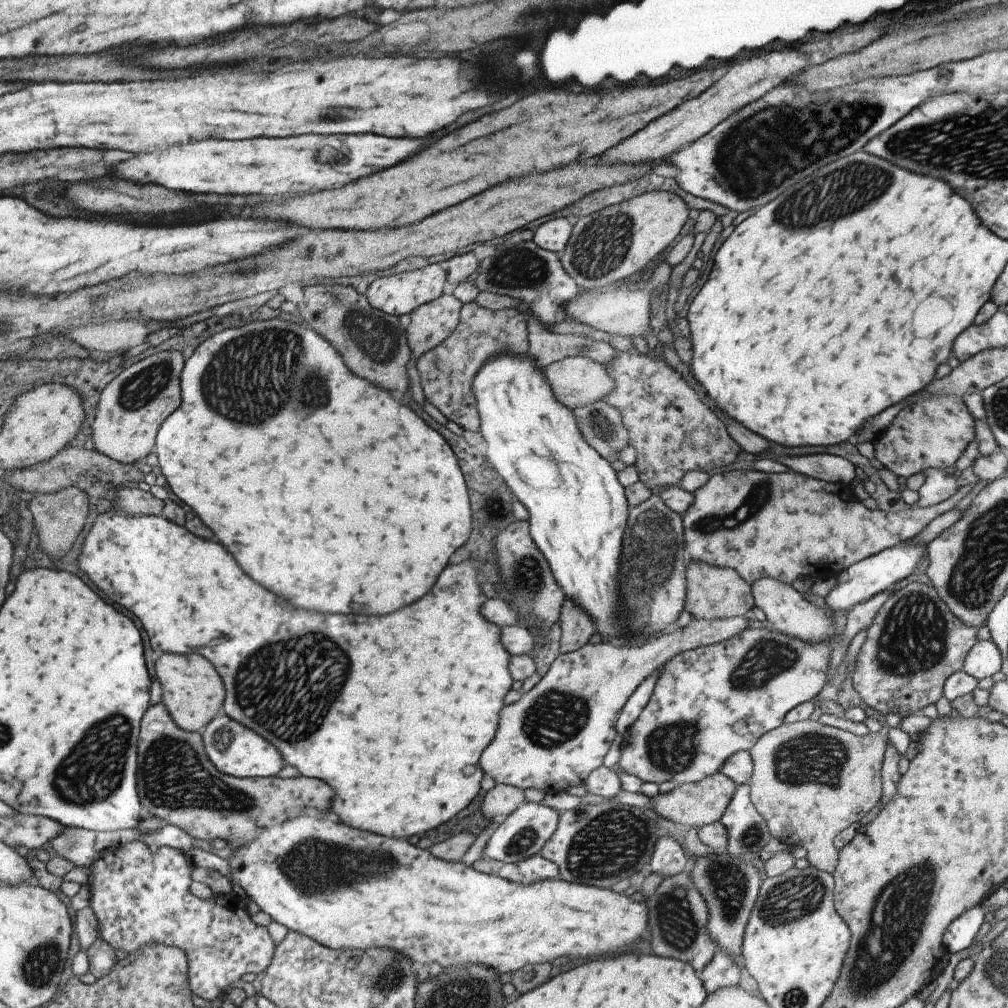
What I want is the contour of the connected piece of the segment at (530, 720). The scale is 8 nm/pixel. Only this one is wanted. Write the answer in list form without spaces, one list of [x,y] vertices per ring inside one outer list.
[[[743,615],[725,619],[694,619],[682,628],[674,628],[671,634],[661,634],[651,642],[635,647],[618,647],[611,642],[584,645],[575,651],[561,653],[552,663],[548,673],[521,699],[502,709],[502,718],[490,746],[482,752],[479,760],[483,773],[491,776],[496,783],[518,787],[520,790],[535,788],[548,792],[560,792],[571,786],[580,786],[586,777],[604,764],[614,738],[616,723],[630,695],[658,671],[667,661],[684,651],[694,650],[727,639],[745,629],[746,618]]]

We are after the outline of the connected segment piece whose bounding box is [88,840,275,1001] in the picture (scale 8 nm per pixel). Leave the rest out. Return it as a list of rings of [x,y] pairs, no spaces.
[[[134,840],[126,844],[110,847],[97,852],[89,867],[92,897],[90,907],[95,912],[100,937],[114,950],[122,948],[134,952],[145,945],[178,947],[187,956],[189,964],[189,985],[193,994],[213,1001],[222,994],[224,988],[240,980],[244,974],[262,975],[272,962],[275,947],[267,927],[257,925],[248,914],[244,901],[226,895],[201,899],[190,890],[191,872],[194,866],[180,849],[167,845],[151,848],[144,840]]]

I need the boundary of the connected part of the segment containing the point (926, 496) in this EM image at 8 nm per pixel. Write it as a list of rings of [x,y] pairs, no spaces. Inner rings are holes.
[[[925,469],[926,481],[919,488],[916,507],[929,507],[948,500],[961,486],[960,478],[955,480],[943,469]]]

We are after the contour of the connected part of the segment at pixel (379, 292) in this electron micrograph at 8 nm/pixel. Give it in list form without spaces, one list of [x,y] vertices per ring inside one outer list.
[[[432,263],[425,267],[404,271],[388,276],[380,275],[367,288],[367,299],[369,303],[379,311],[387,315],[399,317],[401,314],[411,313],[419,306],[433,301],[442,295],[444,282],[447,280],[447,272],[438,263]]]

